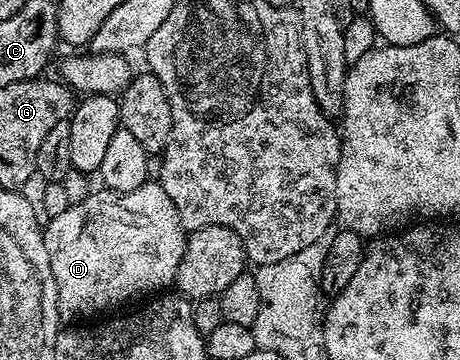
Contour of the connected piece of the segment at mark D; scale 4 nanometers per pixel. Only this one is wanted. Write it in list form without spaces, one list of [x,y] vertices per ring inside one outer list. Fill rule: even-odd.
[[[147,183],[127,193],[115,193],[113,189],[105,187],[99,190],[99,193],[98,190],[91,192],[85,202],[70,205],[60,211],[60,215],[50,217],[44,225],[48,263],[52,267],[52,279],[56,283],[58,321],[62,323],[90,319],[105,314],[110,311],[105,309],[110,309],[121,301],[130,301],[141,293],[154,295],[165,290],[162,289],[165,285],[173,286],[180,259],[184,257],[188,231],[180,223],[176,203],[168,199],[168,191],[164,191],[162,184]]]

